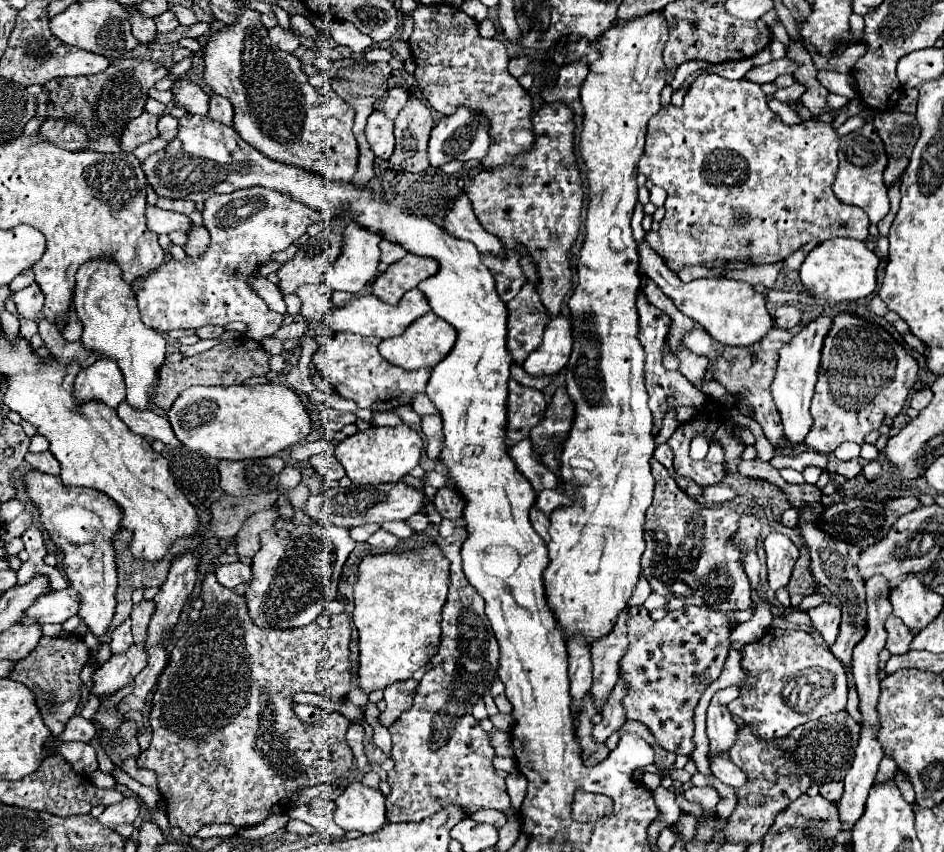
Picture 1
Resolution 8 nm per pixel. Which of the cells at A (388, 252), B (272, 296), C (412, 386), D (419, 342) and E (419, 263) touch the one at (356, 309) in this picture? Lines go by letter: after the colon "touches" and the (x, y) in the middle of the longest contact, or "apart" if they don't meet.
A: apart
B: apart
C: touches (358, 334)
D: touches (407, 327)
E: touches (387, 302)

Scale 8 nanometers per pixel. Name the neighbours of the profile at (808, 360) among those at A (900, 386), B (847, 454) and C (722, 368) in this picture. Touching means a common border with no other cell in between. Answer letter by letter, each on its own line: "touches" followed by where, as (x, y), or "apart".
A: touches (816, 380)
B: apart
C: touches (770, 388)

